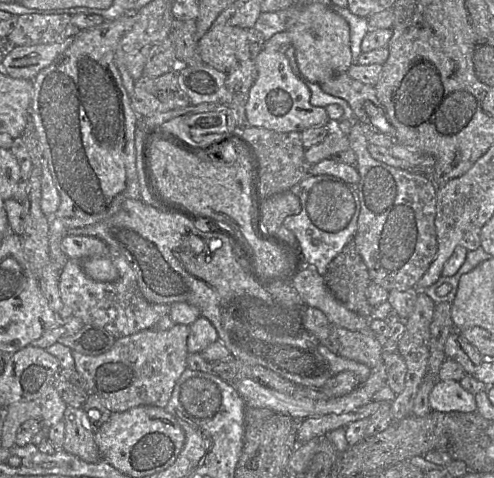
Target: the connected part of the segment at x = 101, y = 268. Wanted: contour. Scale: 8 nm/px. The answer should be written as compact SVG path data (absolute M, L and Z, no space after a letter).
M65 235L61 241L68 259L81 262L85 274L99 282L114 282L119 273L106 243L97 237Z

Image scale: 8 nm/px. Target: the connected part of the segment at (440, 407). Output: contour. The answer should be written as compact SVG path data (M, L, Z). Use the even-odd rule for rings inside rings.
M436 380L429 395L430 408L440 412L475 412L475 395L466 391L458 381Z

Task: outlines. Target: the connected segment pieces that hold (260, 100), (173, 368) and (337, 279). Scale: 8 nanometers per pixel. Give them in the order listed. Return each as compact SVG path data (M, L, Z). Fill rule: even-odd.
M263 48L256 58L256 67L257 77L249 90L245 106L249 126L276 132L302 132L310 127L329 125L325 107L310 104L311 92L306 80L294 74L284 52Z
M174 324L168 330L145 329L116 339L112 348L98 356L73 351L75 370L86 380L89 394L96 394L112 413L138 406L165 408L173 388L187 368L189 325Z
M354 239L329 263L323 279L341 304L369 319L372 307L367 301L366 290L371 281Z

